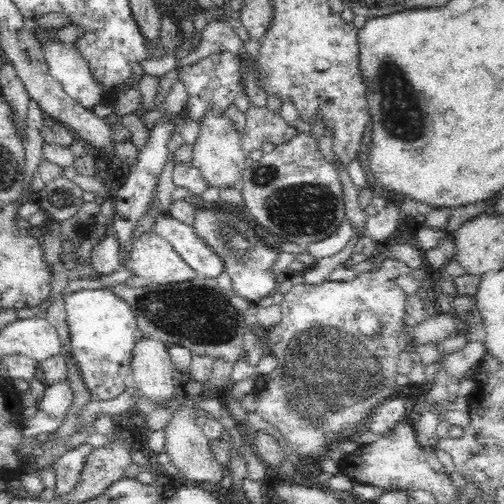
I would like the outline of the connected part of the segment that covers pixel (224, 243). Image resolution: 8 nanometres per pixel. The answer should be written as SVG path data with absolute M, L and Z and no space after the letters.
M226 204L214 208L201 206L194 208L194 222L192 222L194 233L203 238L203 241L223 260L224 273L232 279L233 292L252 302L253 305L275 293L281 278L275 276L270 268L276 264L280 251L267 246L264 238L257 236L255 226L244 220L234 208Z

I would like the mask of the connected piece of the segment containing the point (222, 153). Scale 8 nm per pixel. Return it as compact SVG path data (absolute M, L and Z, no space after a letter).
M208 111L199 122L199 135L194 144L191 166L200 170L207 187L213 186L217 190L221 188L237 188L242 192L247 155L242 149L240 133L228 111L218 113L218 111Z

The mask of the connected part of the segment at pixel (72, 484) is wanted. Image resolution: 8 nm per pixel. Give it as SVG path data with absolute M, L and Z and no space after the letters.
M84 443L66 451L58 458L54 465L56 474L54 491L56 496L65 496L76 488L76 484L80 482L86 460L93 449L92 445Z

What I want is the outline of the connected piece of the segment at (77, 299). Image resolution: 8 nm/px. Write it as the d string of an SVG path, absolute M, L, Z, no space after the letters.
M78 290L78 292L65 297L64 306L70 333L70 345L72 345L70 351L72 351L72 357L78 365L78 369L80 369L82 381L98 399L105 401L117 397L126 390L125 384L130 381L132 375L131 360L137 342L135 337L137 331L135 311L111 290Z

